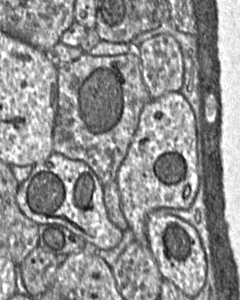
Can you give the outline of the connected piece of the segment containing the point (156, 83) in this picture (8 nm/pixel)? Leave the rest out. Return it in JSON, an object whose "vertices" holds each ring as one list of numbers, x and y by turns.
{"vertices":[[169,34,143,42,138,51,143,82,152,99,180,91,184,81,184,61,180,44]]}

